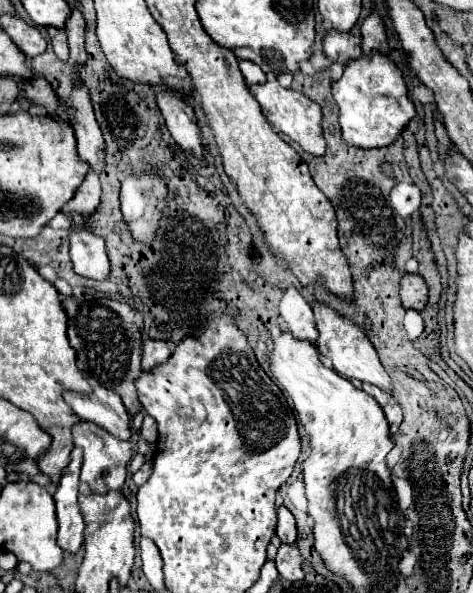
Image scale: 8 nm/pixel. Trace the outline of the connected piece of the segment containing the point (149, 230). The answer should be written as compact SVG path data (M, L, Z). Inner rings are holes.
M158 174L126 178L120 192L122 214L138 242L152 242L166 206L166 182Z

